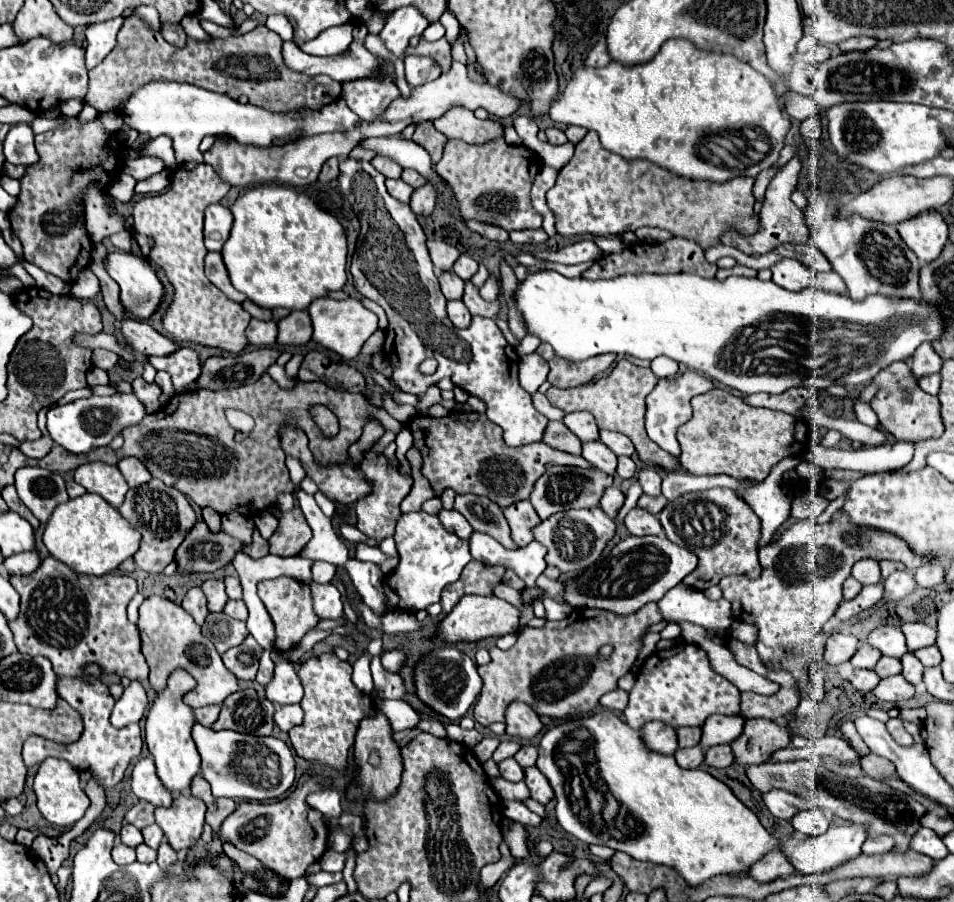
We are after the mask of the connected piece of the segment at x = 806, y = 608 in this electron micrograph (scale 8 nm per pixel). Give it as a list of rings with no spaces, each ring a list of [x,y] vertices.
[[[836,512],[828,524],[816,524],[812,520],[792,524],[776,542],[762,546],[758,556],[762,562],[762,576],[758,580],[728,576],[720,580],[720,588],[724,598],[732,604],[732,616],[758,628],[756,650],[762,664],[770,670],[792,674],[802,696],[810,690],[810,670],[814,666],[810,640],[840,606],[842,584],[850,576],[852,566],[862,558],[898,560],[910,570],[926,562],[912,556],[912,550],[900,538],[872,528],[856,528],[854,524],[848,524],[840,512]]]

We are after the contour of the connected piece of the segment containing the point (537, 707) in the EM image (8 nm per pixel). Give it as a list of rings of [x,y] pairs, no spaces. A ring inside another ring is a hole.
[[[650,602],[628,616],[600,608],[578,608],[568,618],[546,622],[542,628],[520,628],[518,642],[510,650],[494,646],[490,648],[490,664],[478,666],[484,688],[476,702],[476,722],[482,726],[504,722],[510,702],[524,702],[536,714],[550,718],[590,712],[598,698],[616,690],[618,678],[630,672],[640,650],[640,638],[656,622],[660,622],[660,612],[656,602]],[[604,644],[610,644],[614,652],[610,658],[600,660],[598,648]]]

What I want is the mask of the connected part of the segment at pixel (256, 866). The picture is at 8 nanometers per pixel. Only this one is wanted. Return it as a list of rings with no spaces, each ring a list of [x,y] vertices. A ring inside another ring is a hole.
[[[224,842],[224,844],[222,844],[222,850],[224,850],[230,858],[234,858],[242,870],[254,872],[254,870],[260,870],[260,868],[262,868],[262,864],[260,864],[254,856],[250,856],[250,854],[246,854],[246,852],[242,852],[242,850],[236,850],[236,846],[230,844],[230,842]]]

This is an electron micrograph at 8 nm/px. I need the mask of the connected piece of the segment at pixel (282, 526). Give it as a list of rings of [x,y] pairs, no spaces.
[[[298,506],[280,516],[278,530],[272,534],[270,552],[278,556],[296,556],[300,548],[312,538],[312,528],[308,528],[304,514]]]

